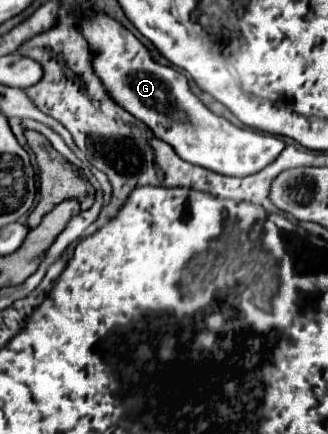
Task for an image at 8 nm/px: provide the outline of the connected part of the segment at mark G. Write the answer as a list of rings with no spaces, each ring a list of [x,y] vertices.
[[[85,17],[79,25],[89,43],[89,49],[95,53],[93,69],[113,101],[117,101],[133,117],[147,123],[151,131],[159,139],[167,141],[185,161],[221,175],[245,177],[267,167],[285,149],[285,143],[273,135],[237,127],[225,117],[211,113],[191,93],[185,75],[167,65],[155,63],[149,57],[145,45],[111,17]]]

